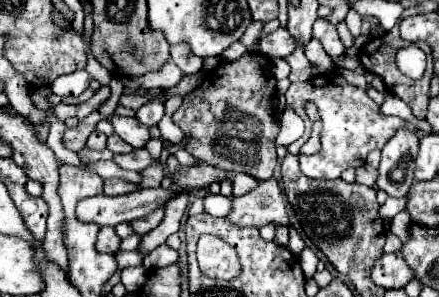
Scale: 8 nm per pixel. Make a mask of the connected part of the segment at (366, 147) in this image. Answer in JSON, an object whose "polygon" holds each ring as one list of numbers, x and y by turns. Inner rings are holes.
{"polygon":[[325,73,317,75,307,83,291,83,291,87,285,93,287,105,295,107,295,111,303,117,305,121,305,135,291,143,287,149,299,157,301,171,309,179,337,179,347,167,361,167,367,159,367,153,373,149,383,149,383,145,405,125,403,119,399,117,387,117,381,115,377,109,377,103,367,97,363,89,357,89,349,85,339,73],[315,103,323,121,323,131,321,131,321,151,315,155,299,155,301,145,309,139,311,133,311,121,307,119,305,105]]}

